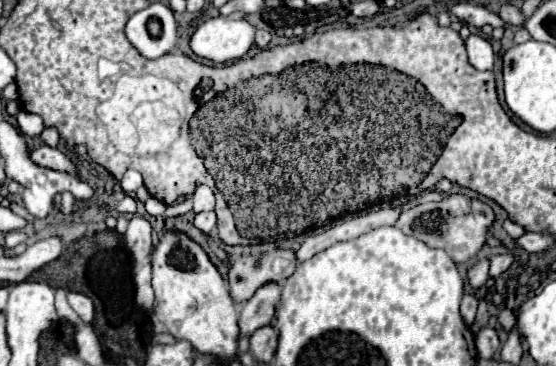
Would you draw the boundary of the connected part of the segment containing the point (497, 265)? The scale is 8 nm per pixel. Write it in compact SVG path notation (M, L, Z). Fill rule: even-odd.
M502 254L502 256L492 256L490 258L490 276L492 278L498 278L498 276L502 276L512 264L514 264L514 260L516 260L516 256L514 254Z

